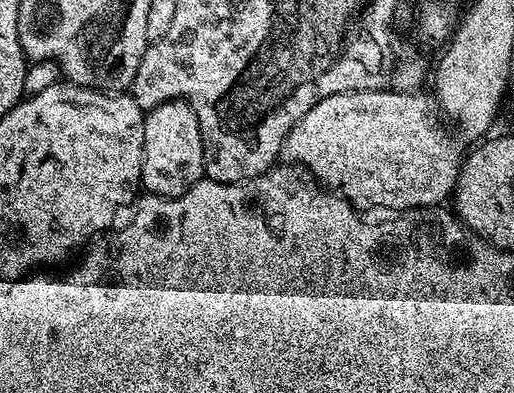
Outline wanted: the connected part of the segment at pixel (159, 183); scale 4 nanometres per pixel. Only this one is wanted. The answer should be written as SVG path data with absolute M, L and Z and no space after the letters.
M167 100L145 112L143 162L139 181L146 193L155 196L181 196L205 176L205 147L188 100Z

